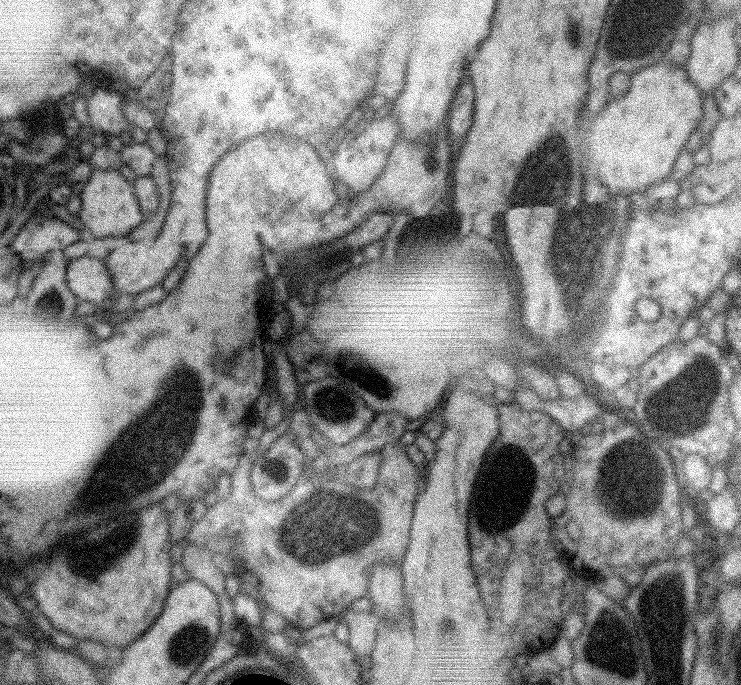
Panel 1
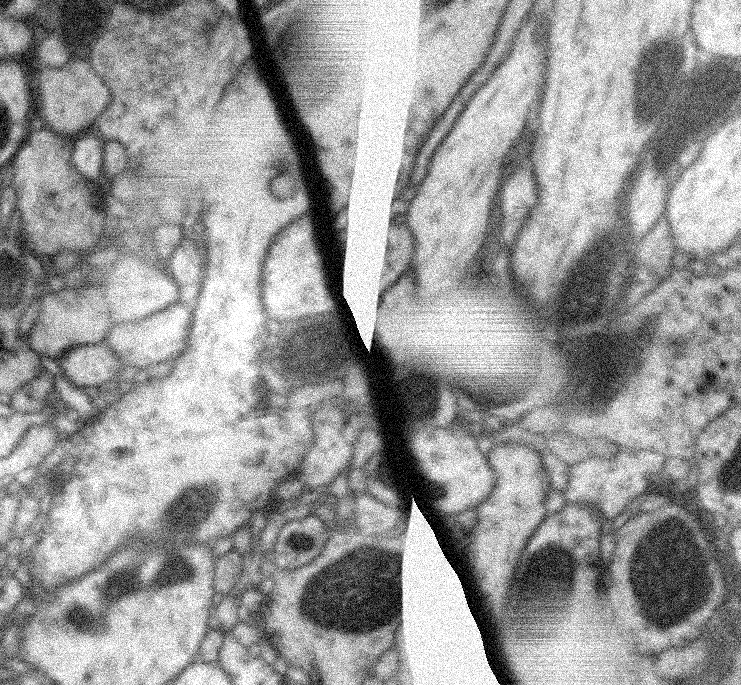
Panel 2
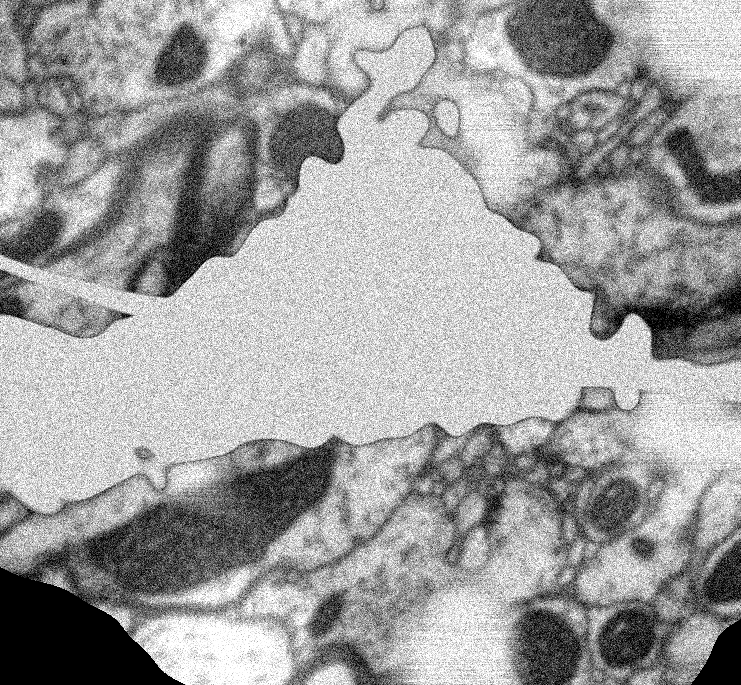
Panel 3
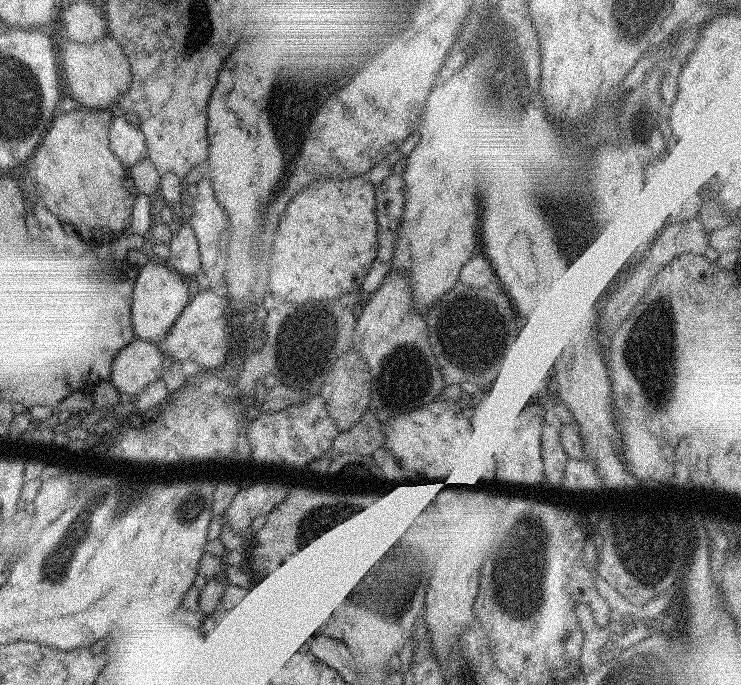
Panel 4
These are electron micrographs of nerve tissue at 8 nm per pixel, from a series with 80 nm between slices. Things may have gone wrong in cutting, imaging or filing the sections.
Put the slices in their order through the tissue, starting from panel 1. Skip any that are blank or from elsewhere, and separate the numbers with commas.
1, 2, 3, 4

